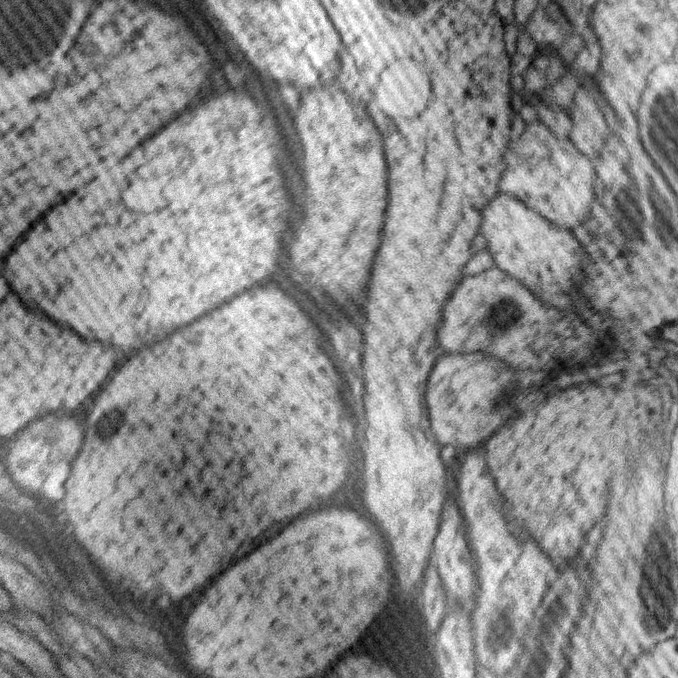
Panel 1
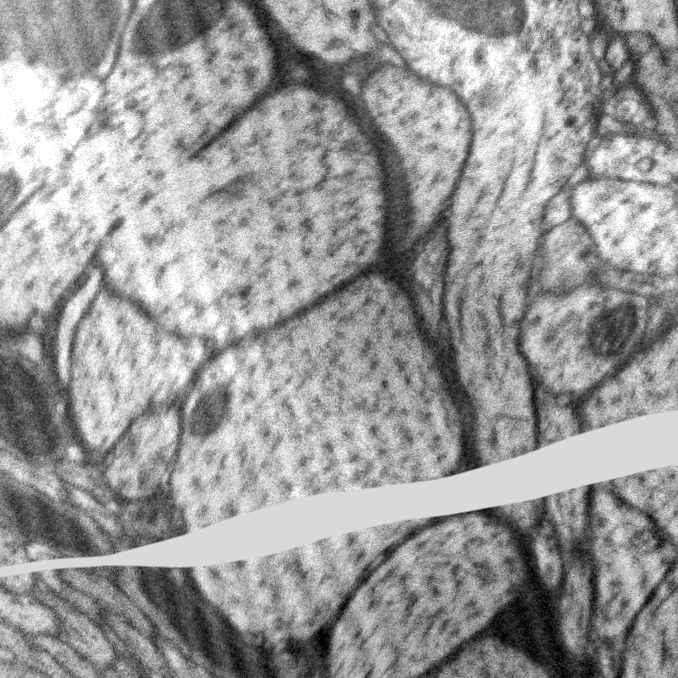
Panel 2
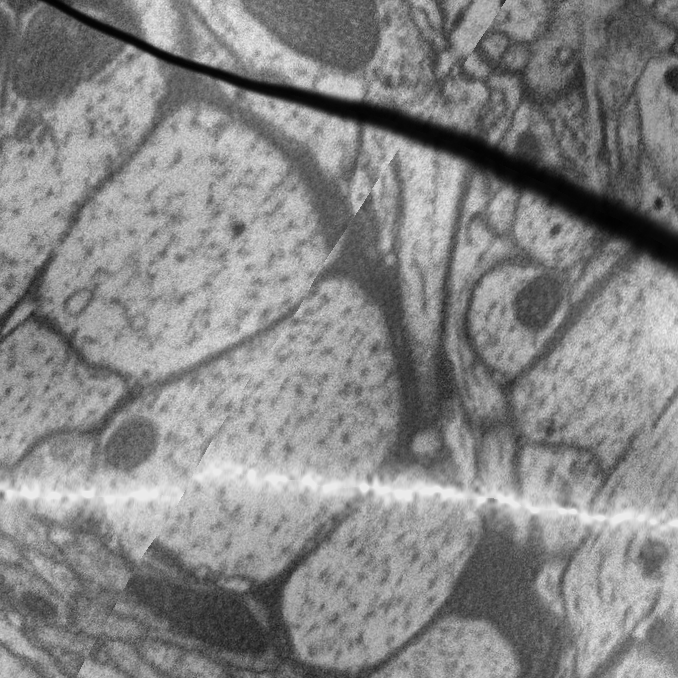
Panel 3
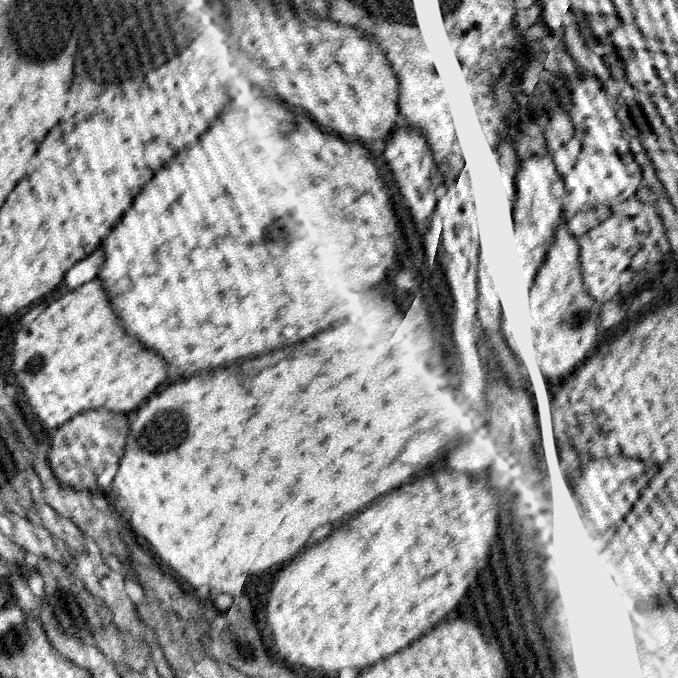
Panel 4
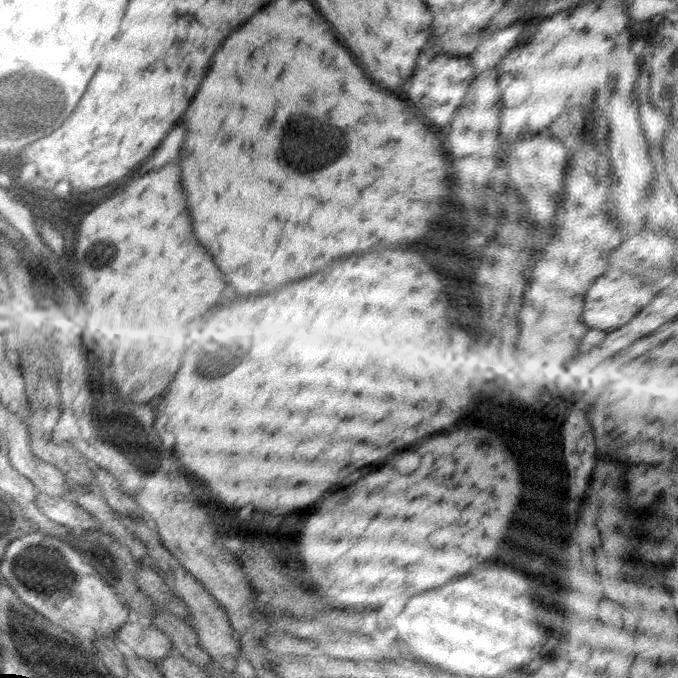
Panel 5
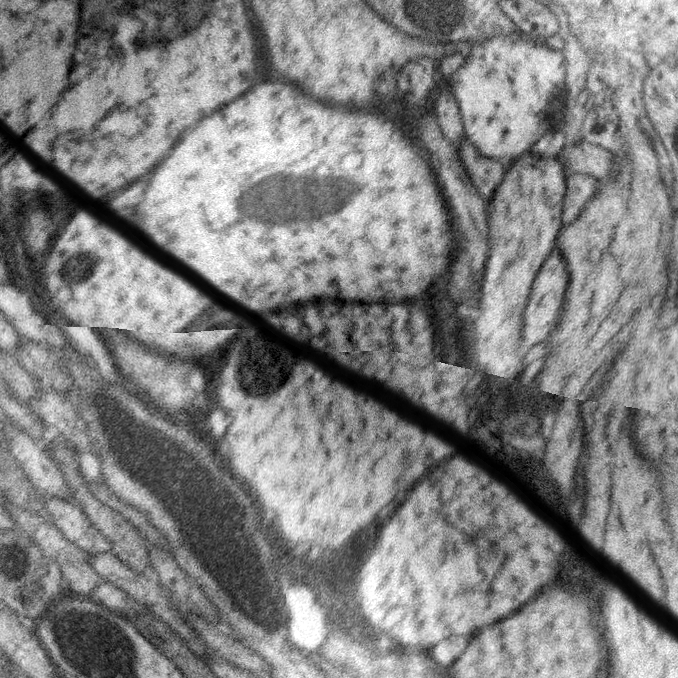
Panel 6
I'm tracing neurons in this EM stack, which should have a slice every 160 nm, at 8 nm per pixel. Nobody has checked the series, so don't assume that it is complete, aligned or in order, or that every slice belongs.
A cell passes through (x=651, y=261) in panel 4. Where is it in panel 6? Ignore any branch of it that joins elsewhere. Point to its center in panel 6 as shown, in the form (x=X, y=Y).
(x=543, y=302)

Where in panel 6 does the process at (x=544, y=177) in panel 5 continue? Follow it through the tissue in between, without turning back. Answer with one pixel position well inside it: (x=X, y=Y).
(x=486, y=174)

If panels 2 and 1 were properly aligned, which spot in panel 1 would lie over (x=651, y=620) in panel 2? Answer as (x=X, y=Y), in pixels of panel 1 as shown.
(x=530, y=618)

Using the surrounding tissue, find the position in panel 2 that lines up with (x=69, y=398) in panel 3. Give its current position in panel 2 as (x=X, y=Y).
(x=168, y=352)

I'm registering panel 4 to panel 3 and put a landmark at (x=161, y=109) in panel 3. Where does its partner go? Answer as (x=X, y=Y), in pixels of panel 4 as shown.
(x=212, y=113)

